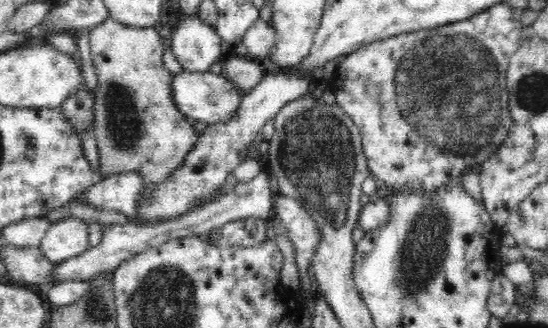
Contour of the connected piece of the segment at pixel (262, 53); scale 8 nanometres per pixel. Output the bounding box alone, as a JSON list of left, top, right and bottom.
[241,17,279,60]

